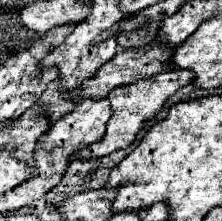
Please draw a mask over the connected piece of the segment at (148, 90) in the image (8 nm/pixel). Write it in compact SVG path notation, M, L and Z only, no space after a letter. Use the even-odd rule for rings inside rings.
M169 70L163 74L155 74L155 78L147 78L147 82L135 82L135 86L121 86L121 90L111 90L113 94L109 94L109 102L113 108L113 116L107 124L107 132L103 136L101 142L97 142L95 146L87 146L87 150L81 150L79 154L75 154L75 158L93 158L93 156L107 156L115 150L127 148L139 134L143 122L151 120L165 104L165 100L175 94L179 88L191 84L195 80L195 72L191 70Z

